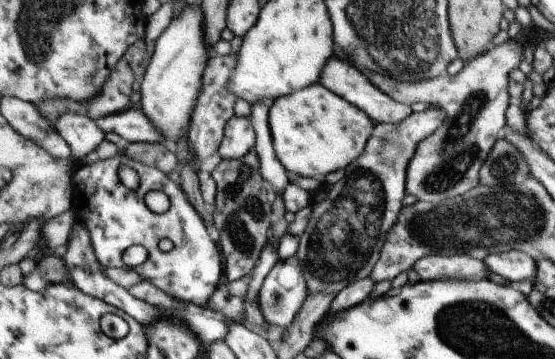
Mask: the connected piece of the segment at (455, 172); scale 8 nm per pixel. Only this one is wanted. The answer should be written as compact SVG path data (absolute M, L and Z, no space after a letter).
M510 38L503 44L493 46L485 54L481 54L481 56L464 64L462 70L455 75L451 76L446 73L433 78L433 80L411 82L411 84L397 82L393 78L387 78L383 74L375 74L373 70L359 68L357 64L354 64L377 88L391 96L393 100L409 104L409 106L413 103L424 102L427 106L445 110L445 114L447 114L445 124L419 143L417 152L409 165L406 194L415 196L421 202L438 203L457 198L457 196L463 196L481 184L481 167L488 160L496 142L500 140L499 132L507 126L505 114L507 114L507 108L509 108L512 100L512 95L509 94L509 76L513 74L513 70L517 70L522 60L523 47L514 38Z

